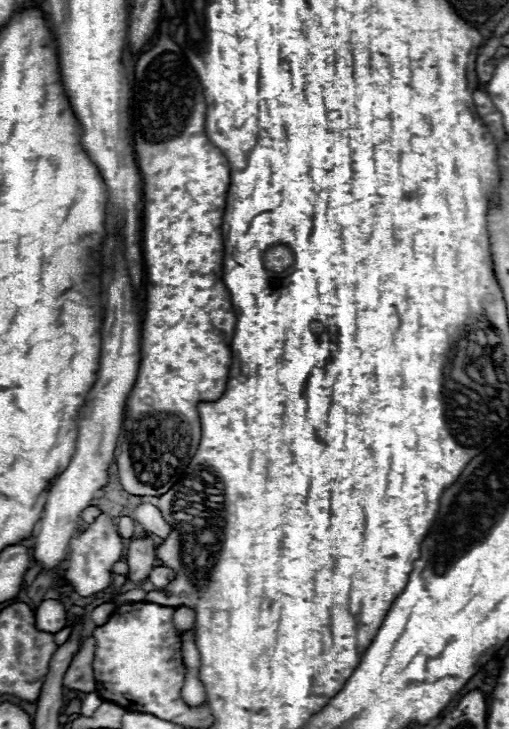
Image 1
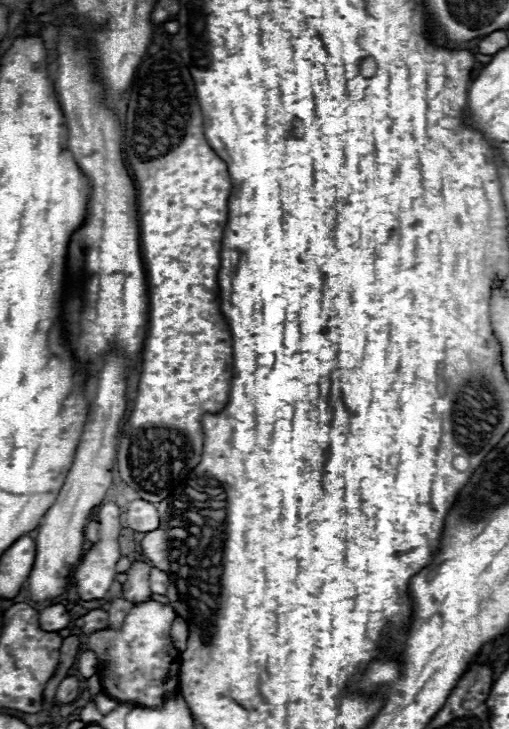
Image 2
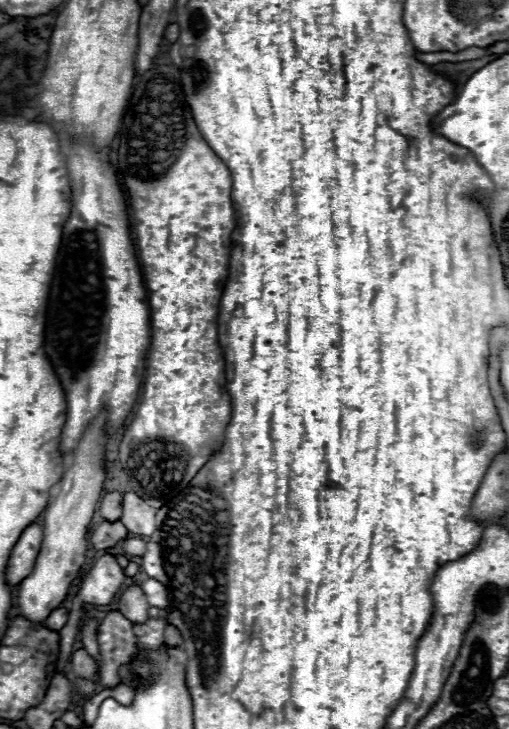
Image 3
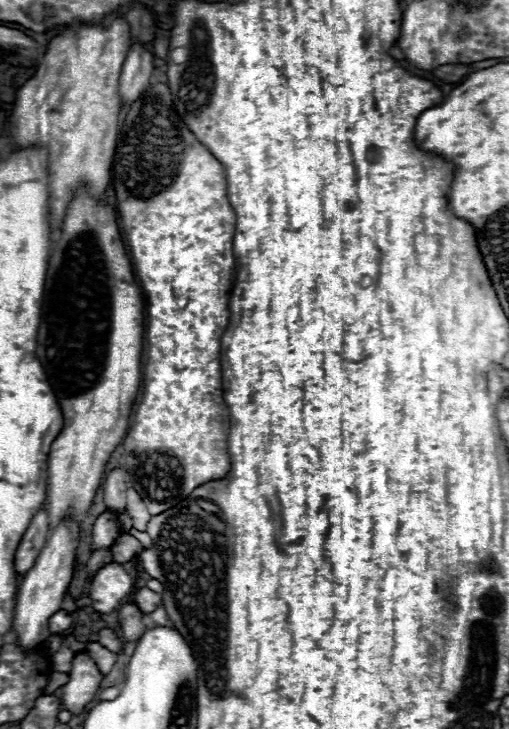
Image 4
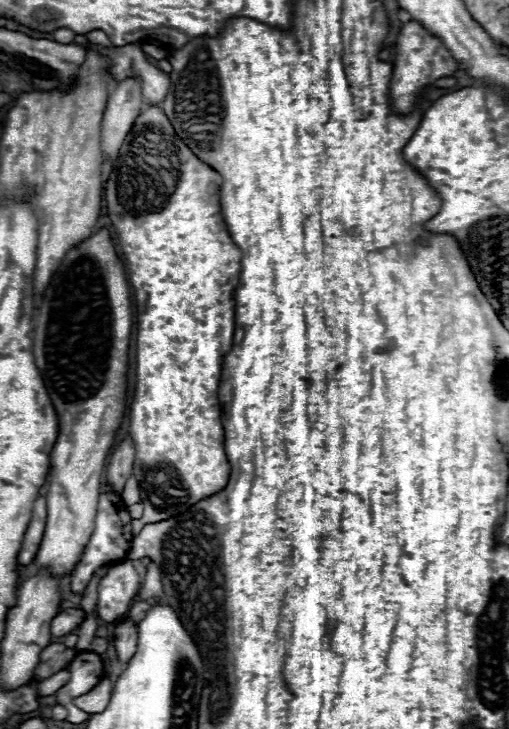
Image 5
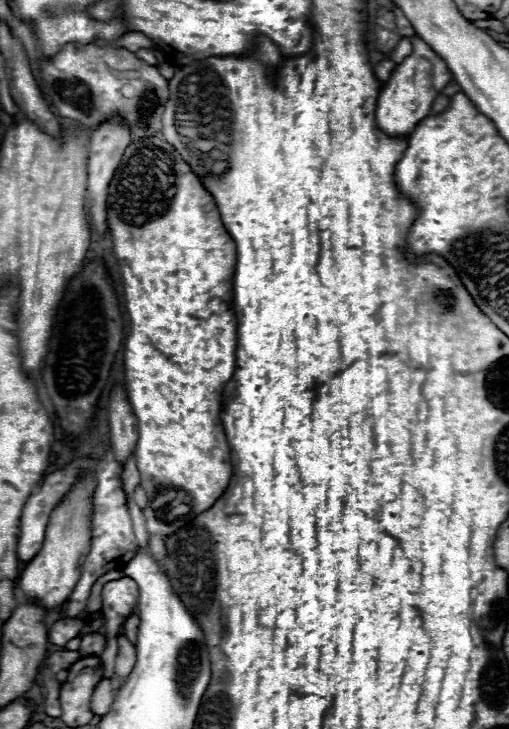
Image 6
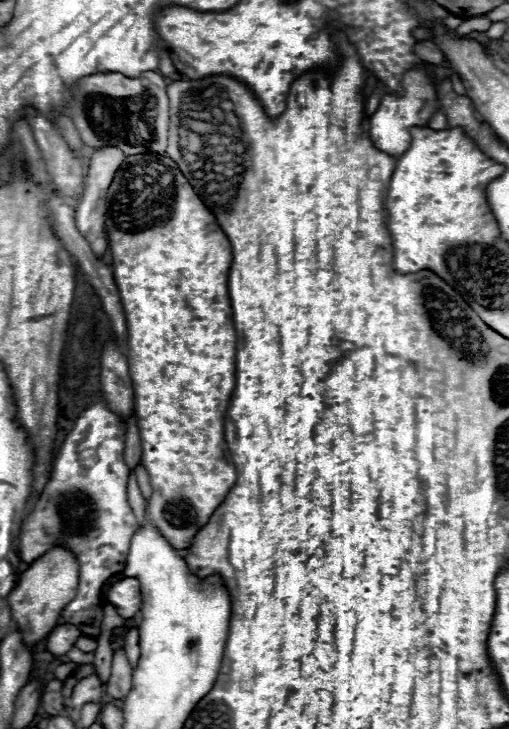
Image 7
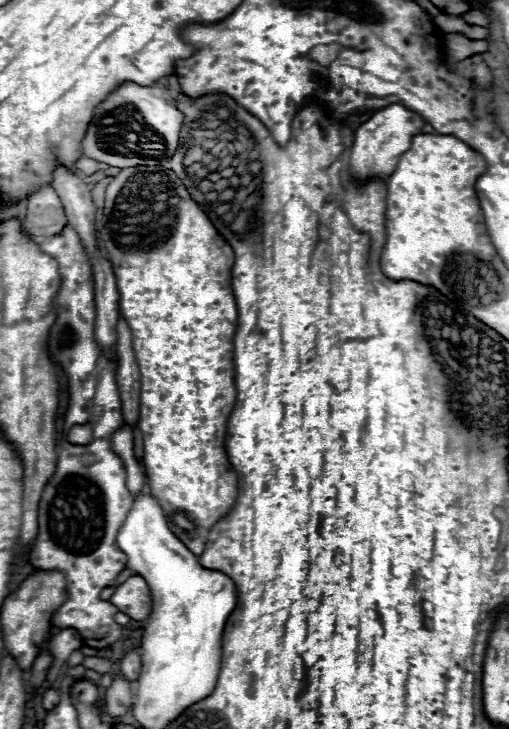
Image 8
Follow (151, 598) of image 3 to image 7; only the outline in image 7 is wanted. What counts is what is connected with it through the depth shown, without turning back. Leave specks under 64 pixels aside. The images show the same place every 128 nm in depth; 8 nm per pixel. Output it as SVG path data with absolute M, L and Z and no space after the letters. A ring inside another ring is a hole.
M130 628L124 636L124 650L126 650L126 656L130 660L132 666L136 666L138 658L140 658L140 644L138 644L138 628Z

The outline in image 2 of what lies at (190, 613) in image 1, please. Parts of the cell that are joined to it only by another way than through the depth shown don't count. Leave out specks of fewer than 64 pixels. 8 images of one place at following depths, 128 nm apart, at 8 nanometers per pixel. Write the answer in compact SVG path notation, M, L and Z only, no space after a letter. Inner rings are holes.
M176 618L172 622L172 642L174 646L184 652L186 650L186 642L188 642L188 624L182 618Z

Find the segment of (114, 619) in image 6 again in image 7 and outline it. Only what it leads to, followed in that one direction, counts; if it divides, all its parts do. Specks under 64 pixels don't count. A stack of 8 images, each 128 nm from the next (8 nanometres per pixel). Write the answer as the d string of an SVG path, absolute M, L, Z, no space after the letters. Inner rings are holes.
M124 578L114 582L106 592L106 600L116 608L122 618L134 618L140 610L140 582L136 578Z

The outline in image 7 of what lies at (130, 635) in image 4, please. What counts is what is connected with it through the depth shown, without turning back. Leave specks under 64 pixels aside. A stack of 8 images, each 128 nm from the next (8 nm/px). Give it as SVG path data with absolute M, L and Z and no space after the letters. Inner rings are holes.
M118 648L114 652L114 658L112 658L112 676L106 682L108 696L124 700L128 690L130 690L130 686L132 686L132 672L134 672L134 668L130 666L130 662L126 658L124 648Z

